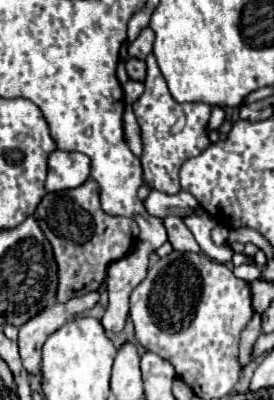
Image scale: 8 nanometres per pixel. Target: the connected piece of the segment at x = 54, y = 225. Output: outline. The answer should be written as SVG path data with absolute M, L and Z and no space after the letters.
M88 179L76 189L46 193L34 213L34 219L38 221L42 233L52 243L54 257L58 263L58 303L66 303L72 297L96 291L106 279L108 265L126 257L126 253L138 241L136 221L128 217L108 217L100 209L98 193L100 187L96 185L96 181Z

